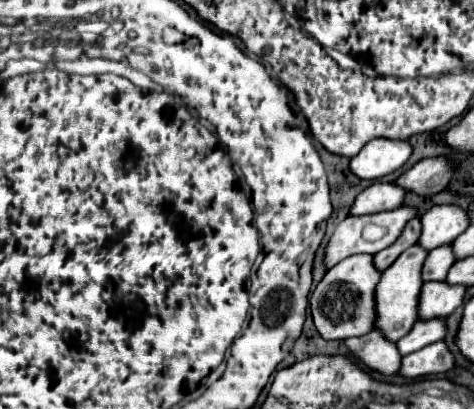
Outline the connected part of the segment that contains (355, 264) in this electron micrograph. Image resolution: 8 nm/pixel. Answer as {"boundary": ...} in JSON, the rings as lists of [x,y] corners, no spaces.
{"boundary":[[[353,255],[345,261],[337,263],[333,269],[325,273],[321,283],[315,287],[309,305],[315,329],[327,341],[341,341],[349,337],[361,337],[373,329],[375,303],[373,291],[377,287],[381,273],[373,265],[373,257]]]}

